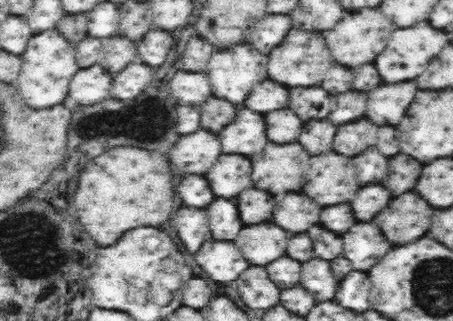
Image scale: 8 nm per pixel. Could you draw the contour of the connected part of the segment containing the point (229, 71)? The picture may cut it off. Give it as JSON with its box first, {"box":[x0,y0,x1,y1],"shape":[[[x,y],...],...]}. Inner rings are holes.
{"box":[208,44,268,102],"shape":[[[236,44],[230,50],[212,54],[208,62],[208,78],[214,96],[230,102],[244,102],[254,82],[266,80],[268,56],[260,54],[252,44]]]}

